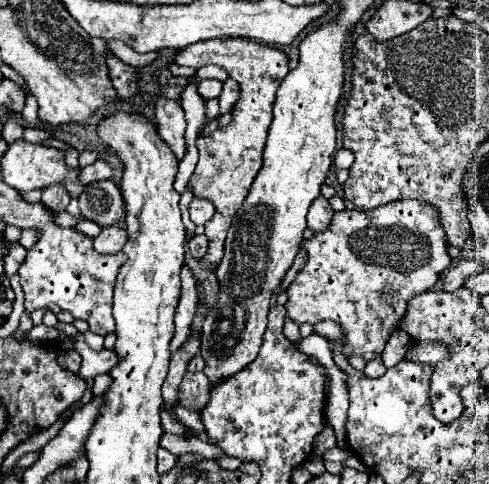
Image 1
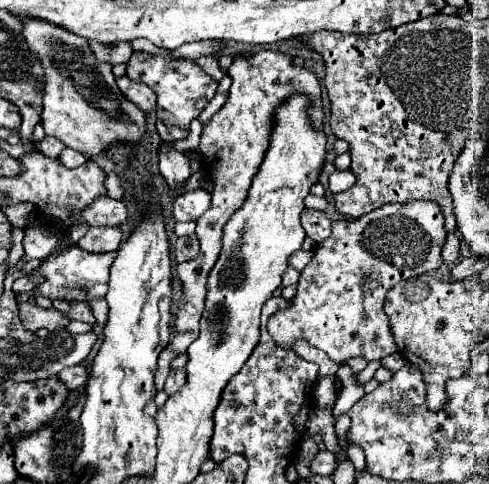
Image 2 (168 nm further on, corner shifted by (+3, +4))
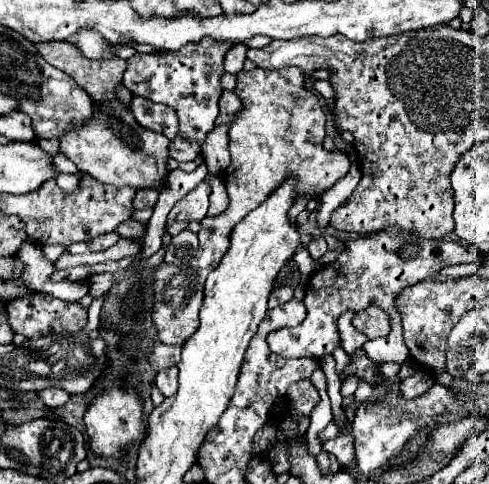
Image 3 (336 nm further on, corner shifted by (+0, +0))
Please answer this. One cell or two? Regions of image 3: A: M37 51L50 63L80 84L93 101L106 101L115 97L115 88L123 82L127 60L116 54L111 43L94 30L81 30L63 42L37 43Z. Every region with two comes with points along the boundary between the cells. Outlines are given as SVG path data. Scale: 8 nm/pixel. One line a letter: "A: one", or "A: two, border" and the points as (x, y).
A: two, border (67, 39), (85, 56), (91, 59), (100, 60), (117, 57)

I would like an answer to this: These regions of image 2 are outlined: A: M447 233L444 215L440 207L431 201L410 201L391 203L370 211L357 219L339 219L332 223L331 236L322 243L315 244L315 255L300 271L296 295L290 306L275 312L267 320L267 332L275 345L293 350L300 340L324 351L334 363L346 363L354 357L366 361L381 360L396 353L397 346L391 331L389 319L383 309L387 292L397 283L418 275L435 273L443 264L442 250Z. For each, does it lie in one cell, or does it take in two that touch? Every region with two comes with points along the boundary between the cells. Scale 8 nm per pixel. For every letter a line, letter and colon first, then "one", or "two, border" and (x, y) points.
A: one

